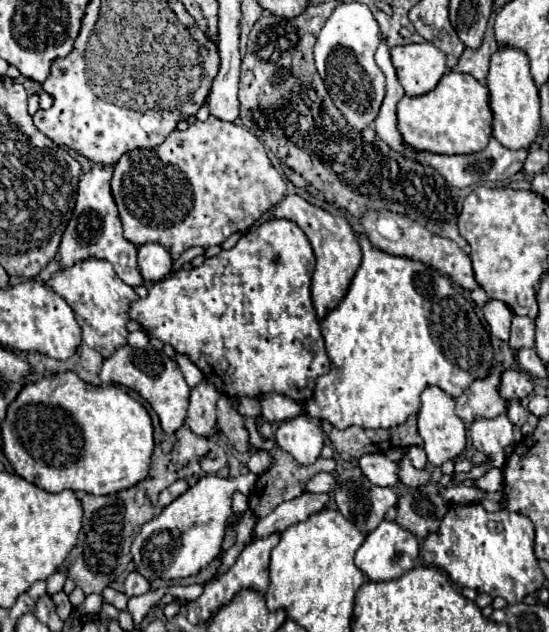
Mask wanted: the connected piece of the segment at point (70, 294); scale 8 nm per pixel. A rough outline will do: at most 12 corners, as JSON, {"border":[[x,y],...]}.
{"border":[[108,261],[38,277],[74,309],[82,341],[102,357],[128,343],[138,293]]}

